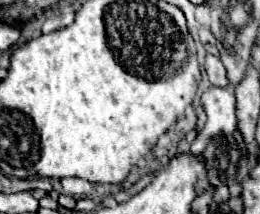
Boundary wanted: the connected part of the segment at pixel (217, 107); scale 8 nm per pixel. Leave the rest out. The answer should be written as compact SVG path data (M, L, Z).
M212 86L210 90L204 92L202 106L206 110L208 122L200 130L200 134L194 140L194 144L190 146L190 152L192 154L202 152L206 148L206 144L214 136L218 136L222 132L234 132L238 128L238 120L236 120L236 98L234 98L234 92L232 90Z

